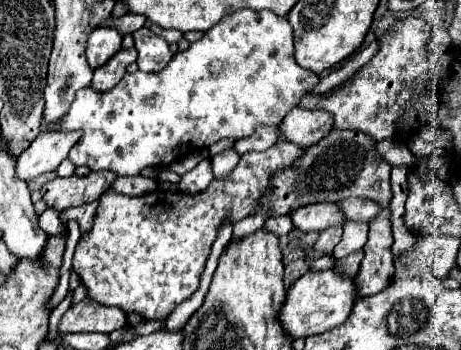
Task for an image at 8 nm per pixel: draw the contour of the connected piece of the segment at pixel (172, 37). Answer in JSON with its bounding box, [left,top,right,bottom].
[151,24,183,44]

